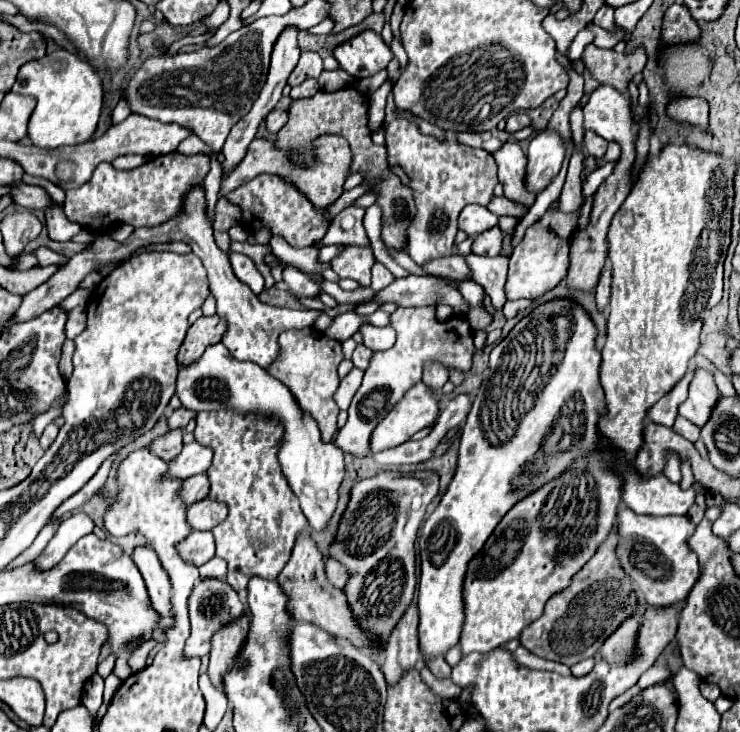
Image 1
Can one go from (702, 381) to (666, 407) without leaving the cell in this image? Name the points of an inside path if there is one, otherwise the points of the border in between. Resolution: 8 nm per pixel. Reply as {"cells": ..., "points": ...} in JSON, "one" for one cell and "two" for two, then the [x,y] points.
{"cells":"two","points":[[679,414],[678,407],[680,406],[681,402],[684,402],[687,399],[689,382],[692,380],[693,370],[697,368]]}

